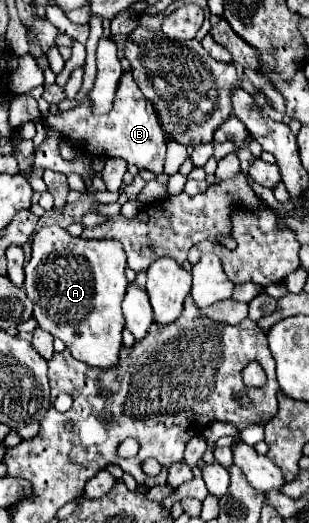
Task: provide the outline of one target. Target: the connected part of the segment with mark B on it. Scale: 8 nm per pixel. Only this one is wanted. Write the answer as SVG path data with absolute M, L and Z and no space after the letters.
M122 75L114 107L104 117L94 117L90 111L90 99L86 97L80 107L62 111L60 115L52 115L44 121L44 127L56 129L62 137L70 139L74 147L88 151L98 157L120 157L130 165L136 165L138 169L148 169L156 175L164 171L164 159L166 159L166 141L164 131L158 123L158 117L154 115L152 103L144 99L138 85L134 83L132 75Z

